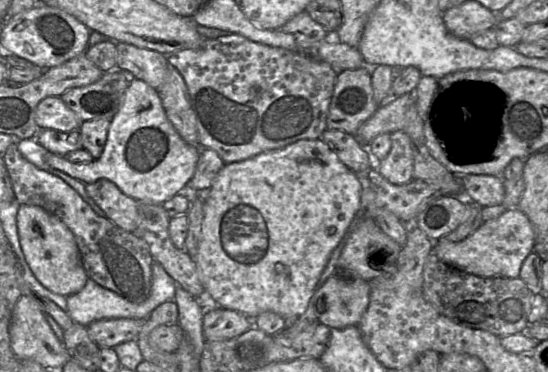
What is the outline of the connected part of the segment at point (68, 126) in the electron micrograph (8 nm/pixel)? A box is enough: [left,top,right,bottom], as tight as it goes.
[35,96,84,132]

